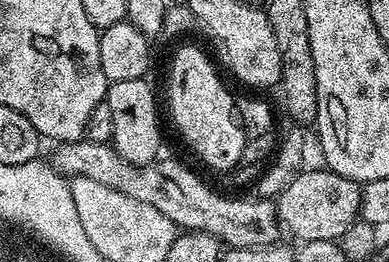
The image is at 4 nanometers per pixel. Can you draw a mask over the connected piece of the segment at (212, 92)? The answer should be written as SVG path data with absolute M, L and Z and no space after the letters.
M185 46L174 56L173 67L169 70L169 110L173 113L173 122L177 125L182 140L211 169L217 170L216 172L224 172L232 170L240 163L247 139L244 128L237 118L235 94L225 87L224 80L217 75L218 67L215 65L214 59L210 55L209 58L197 46Z

